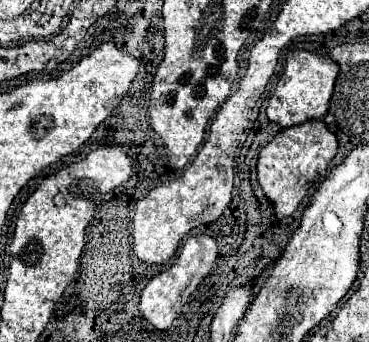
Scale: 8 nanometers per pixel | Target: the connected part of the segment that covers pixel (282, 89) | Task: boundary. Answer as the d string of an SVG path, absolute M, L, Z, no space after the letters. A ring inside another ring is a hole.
M293 49L287 53L285 71L275 85L273 97L267 105L269 121L279 123L281 127L299 125L307 119L321 119L329 109L329 99L333 95L333 85L339 75L339 65L331 57L315 55L305 49Z

